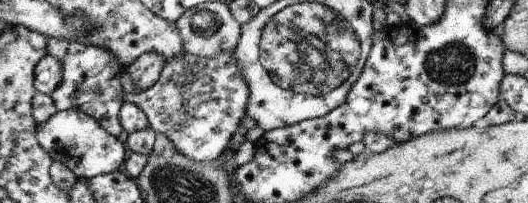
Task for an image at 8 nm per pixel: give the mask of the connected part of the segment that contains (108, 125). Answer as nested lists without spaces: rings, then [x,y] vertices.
[[[54,37],[48,38],[46,50],[47,55],[56,57],[62,65],[62,81],[49,96],[56,109],[82,111],[92,117],[109,135],[118,138],[123,130],[118,113],[124,102],[124,91],[120,81],[123,72],[116,63],[116,57],[102,47]]]

